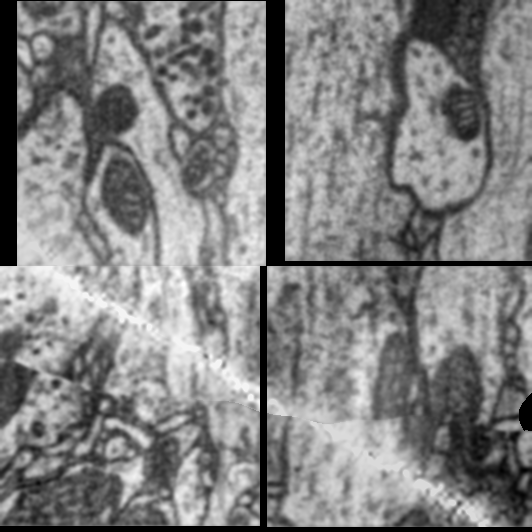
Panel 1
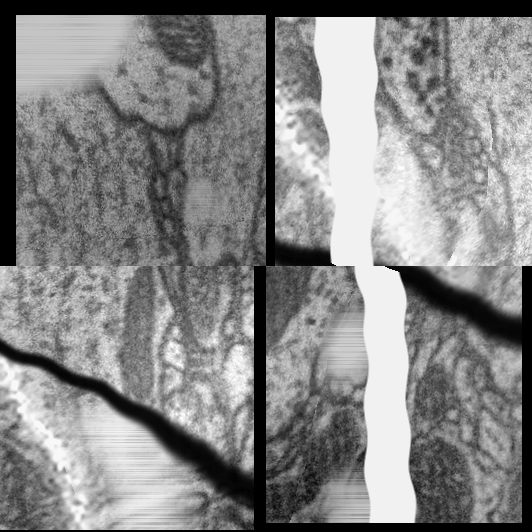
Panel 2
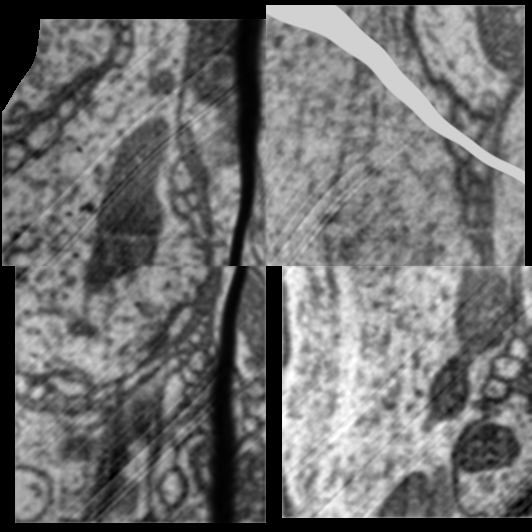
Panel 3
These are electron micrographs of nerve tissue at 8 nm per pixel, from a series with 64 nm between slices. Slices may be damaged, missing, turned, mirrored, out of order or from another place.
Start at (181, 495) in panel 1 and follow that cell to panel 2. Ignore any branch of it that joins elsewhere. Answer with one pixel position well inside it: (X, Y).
(463, 386)

